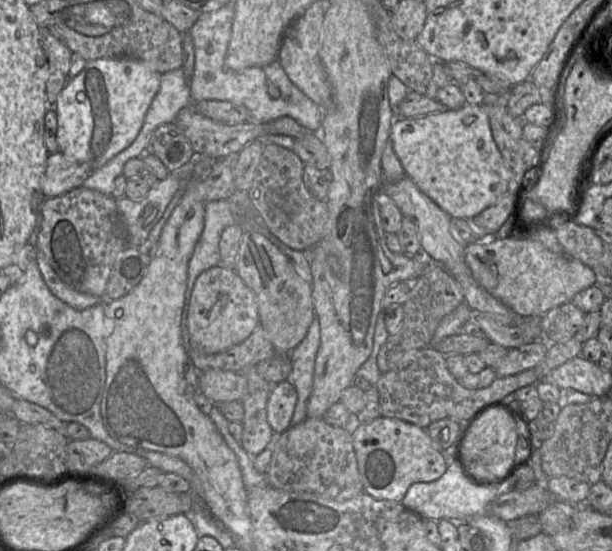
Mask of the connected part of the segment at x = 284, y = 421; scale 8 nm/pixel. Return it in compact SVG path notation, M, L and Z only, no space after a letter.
M290 381L273 386L267 402L267 421L274 433L281 434L290 427L297 399L297 391Z

